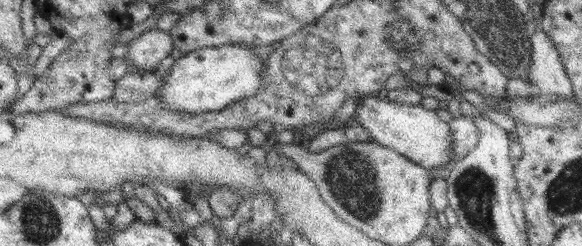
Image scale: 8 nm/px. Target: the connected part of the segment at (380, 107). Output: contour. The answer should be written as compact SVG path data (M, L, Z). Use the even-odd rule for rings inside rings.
M377 94L360 100L354 122L367 128L376 142L399 151L428 170L452 164L452 133L449 124L442 121L431 108L392 102L385 95L379 97Z

